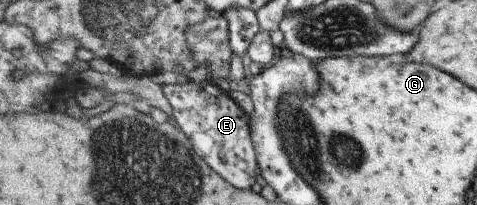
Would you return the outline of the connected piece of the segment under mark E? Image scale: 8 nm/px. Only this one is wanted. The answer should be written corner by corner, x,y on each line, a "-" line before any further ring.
190,81
188,84
163,85
163,92
166,99
172,106
172,114
178,126
188,135
194,143
195,151
202,156
204,160
219,175
222,175
231,185
238,188
251,189
257,182
258,155
254,146
254,137
251,127
249,127
249,115
229,97
228,92
211,82

